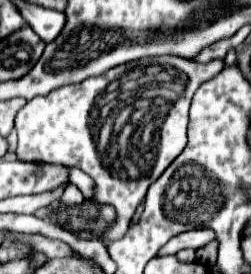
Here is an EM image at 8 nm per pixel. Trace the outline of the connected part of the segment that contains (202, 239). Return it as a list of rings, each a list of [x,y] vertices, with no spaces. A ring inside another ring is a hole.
[[[208,228],[190,230],[190,232],[184,232],[184,234],[180,234],[180,236],[174,236],[174,238],[158,252],[158,256],[176,254],[176,252],[182,250],[182,248],[194,248],[194,250],[198,250],[198,248],[206,246],[206,244],[212,242],[212,240],[214,240],[214,232],[208,230]]]

